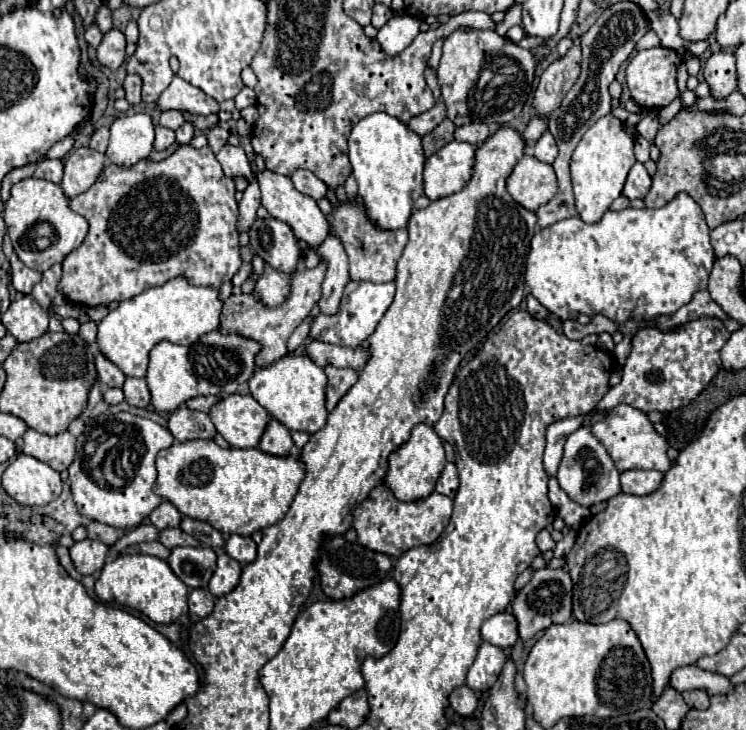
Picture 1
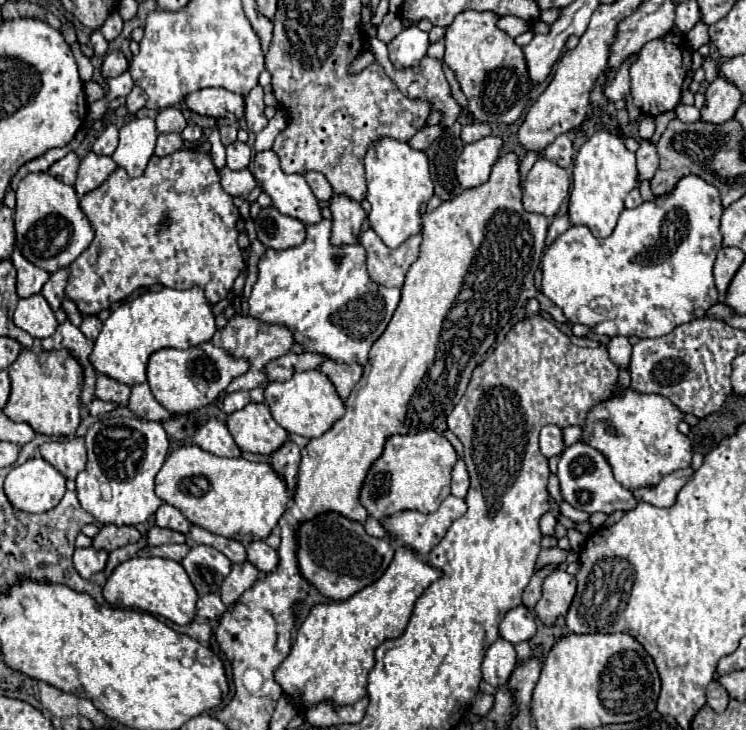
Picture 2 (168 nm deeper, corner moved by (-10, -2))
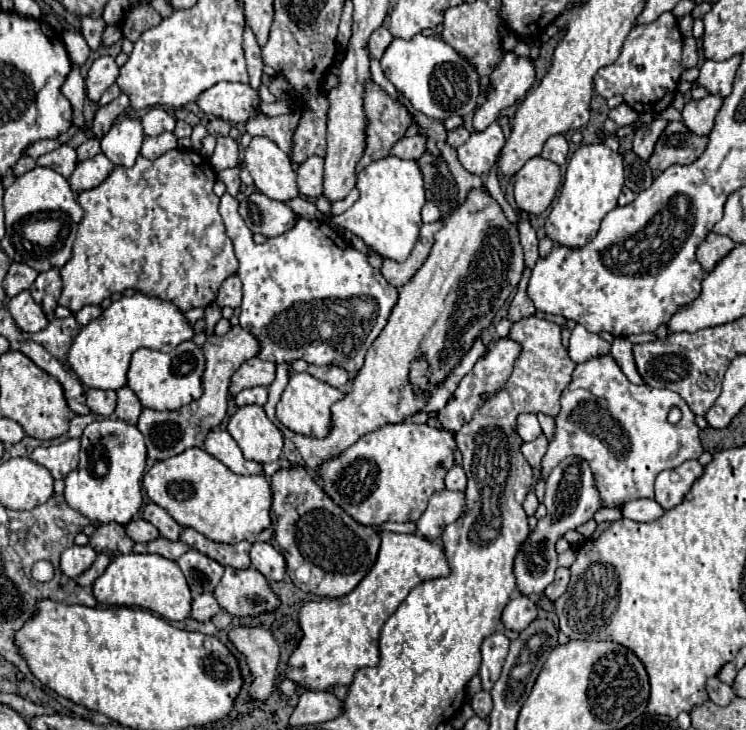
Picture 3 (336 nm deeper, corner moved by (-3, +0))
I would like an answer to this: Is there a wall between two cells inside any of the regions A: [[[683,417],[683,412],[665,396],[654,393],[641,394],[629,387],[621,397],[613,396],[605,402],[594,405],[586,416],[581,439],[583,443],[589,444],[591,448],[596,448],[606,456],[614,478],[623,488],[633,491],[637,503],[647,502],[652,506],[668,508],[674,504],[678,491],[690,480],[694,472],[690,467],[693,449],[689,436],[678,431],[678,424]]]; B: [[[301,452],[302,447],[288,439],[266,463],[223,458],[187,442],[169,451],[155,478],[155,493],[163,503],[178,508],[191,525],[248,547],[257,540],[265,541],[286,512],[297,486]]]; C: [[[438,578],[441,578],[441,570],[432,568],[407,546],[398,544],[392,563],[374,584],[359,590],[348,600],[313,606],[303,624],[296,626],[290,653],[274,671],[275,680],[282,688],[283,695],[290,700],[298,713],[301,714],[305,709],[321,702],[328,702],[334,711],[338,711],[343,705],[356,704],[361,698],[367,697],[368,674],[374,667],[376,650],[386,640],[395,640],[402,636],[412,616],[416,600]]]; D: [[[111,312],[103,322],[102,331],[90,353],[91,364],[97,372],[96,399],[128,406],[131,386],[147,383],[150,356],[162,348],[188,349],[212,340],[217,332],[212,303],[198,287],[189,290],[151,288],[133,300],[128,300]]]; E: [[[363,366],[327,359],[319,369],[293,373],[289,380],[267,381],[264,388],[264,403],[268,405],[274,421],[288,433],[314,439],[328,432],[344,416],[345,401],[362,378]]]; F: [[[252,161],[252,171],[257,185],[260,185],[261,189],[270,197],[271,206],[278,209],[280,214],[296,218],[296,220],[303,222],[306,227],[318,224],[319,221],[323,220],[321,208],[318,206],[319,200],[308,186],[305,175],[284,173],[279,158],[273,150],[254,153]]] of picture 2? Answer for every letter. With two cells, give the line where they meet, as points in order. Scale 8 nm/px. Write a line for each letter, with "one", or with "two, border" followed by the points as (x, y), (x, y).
A: two, border (689, 467), (671, 471), (653, 485), (640, 486), (632, 490)
B: two, border (269, 463), (281, 477), (292, 491)
C: one
D: two, border (97, 373), (105, 373), (117, 381), (126, 383), (130, 387)
E: two, border (319, 368), (331, 381), (335, 391), (344, 401)
F: one

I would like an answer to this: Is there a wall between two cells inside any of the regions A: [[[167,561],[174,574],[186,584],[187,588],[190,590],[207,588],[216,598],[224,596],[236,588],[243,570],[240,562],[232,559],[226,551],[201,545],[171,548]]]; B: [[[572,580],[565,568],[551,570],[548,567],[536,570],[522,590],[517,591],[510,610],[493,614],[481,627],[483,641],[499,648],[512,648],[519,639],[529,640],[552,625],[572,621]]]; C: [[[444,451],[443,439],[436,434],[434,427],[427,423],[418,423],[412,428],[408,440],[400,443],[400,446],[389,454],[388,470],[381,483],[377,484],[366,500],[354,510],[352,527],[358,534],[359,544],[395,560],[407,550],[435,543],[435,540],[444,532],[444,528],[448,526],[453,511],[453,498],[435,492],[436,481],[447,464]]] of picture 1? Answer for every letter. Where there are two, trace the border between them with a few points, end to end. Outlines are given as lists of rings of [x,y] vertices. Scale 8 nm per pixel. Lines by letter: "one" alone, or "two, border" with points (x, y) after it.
A: two, border (218, 550), (216, 553), (215, 569), (207, 583), (207, 587)
B: two, border (510, 609), (517, 621), (517, 632), (520, 638)
C: two, border (381, 484), (397, 499), (402, 501), (415, 501), (426, 497), (432, 491), (434, 492)

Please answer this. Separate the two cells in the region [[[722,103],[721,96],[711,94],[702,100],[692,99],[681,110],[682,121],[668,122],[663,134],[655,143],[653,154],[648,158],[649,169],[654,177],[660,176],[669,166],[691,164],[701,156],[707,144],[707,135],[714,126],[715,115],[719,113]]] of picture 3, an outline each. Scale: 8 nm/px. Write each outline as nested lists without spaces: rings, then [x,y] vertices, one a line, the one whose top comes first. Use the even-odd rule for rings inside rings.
[[[711,94],[702,100],[692,99],[681,110],[683,124],[695,135],[709,135],[722,103],[721,96]]]
[[[683,121],[668,122],[648,158],[653,176],[660,176],[669,166],[691,164],[701,156],[707,144],[707,135],[698,136],[687,129]]]

